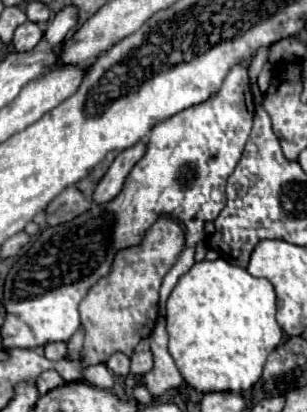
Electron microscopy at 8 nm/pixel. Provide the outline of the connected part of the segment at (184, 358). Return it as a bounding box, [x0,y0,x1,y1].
[167,259,283,393]

